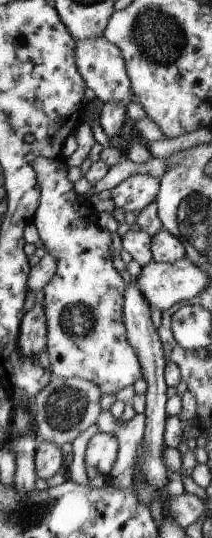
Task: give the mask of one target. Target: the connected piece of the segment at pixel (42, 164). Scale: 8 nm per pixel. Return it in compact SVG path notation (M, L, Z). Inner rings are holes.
M35 157L31 165L40 189L39 203L33 214L32 224L37 230L41 245L45 245L47 251L55 257L55 273L42 289L45 348L51 376L63 379L73 376L86 378L99 387L101 394L113 395L141 378L141 367L131 344L127 341L123 323L122 280L111 264L110 255L105 251L106 246L111 243L109 231L97 225L96 213L91 207L87 216L82 214L87 209L79 207L73 184L67 179L64 162Z

